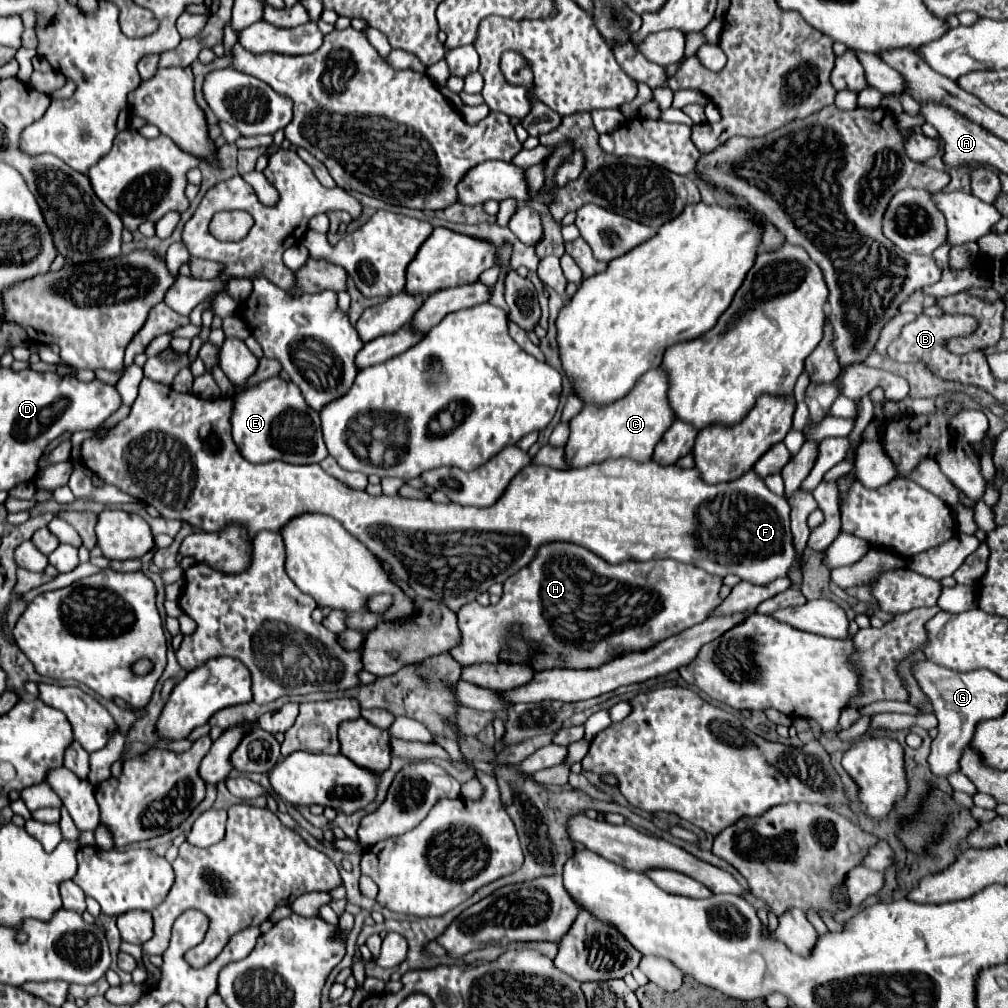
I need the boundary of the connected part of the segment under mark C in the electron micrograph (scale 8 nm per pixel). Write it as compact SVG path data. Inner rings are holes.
M658 367L648 371L624 399L618 399L604 407L584 405L584 409L570 421L570 437L566 443L566 459L570 461L570 465L586 467L592 463L604 463L610 457L628 457L638 463L652 459L656 443L676 419L666 397L670 387L666 383L666 371Z

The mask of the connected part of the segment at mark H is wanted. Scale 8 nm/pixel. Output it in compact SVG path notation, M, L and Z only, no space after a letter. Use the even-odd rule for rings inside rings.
M562 541L544 543L524 569L516 571L504 581L504 593L498 605L482 607L480 603L472 601L458 609L456 615L462 631L462 645L450 649L450 655L462 667L474 663L498 663L498 649L502 647L506 627L520 623L522 637L528 637L528 641L538 641L544 647L544 653L536 657L536 671L556 667L554 659L558 659L558 655L570 657L570 667L598 667L608 663L614 653L622 653L622 649L642 649L642 645L650 645L650 641L662 641L702 623L722 603L720 587L722 577L674 559L624 561L610 565L586 547Z

